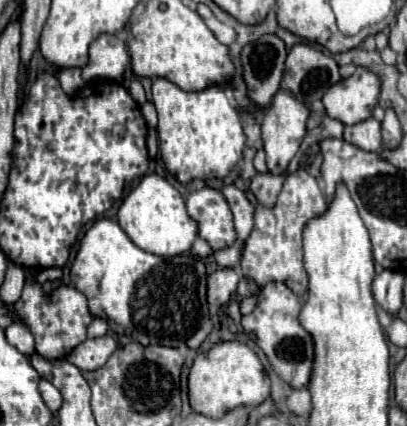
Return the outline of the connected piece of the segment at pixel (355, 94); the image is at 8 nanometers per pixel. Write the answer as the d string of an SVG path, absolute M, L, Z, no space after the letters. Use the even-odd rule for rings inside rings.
M357 67L355 73L323 95L323 105L329 117L345 125L359 123L371 117L379 99L379 77L367 67Z

